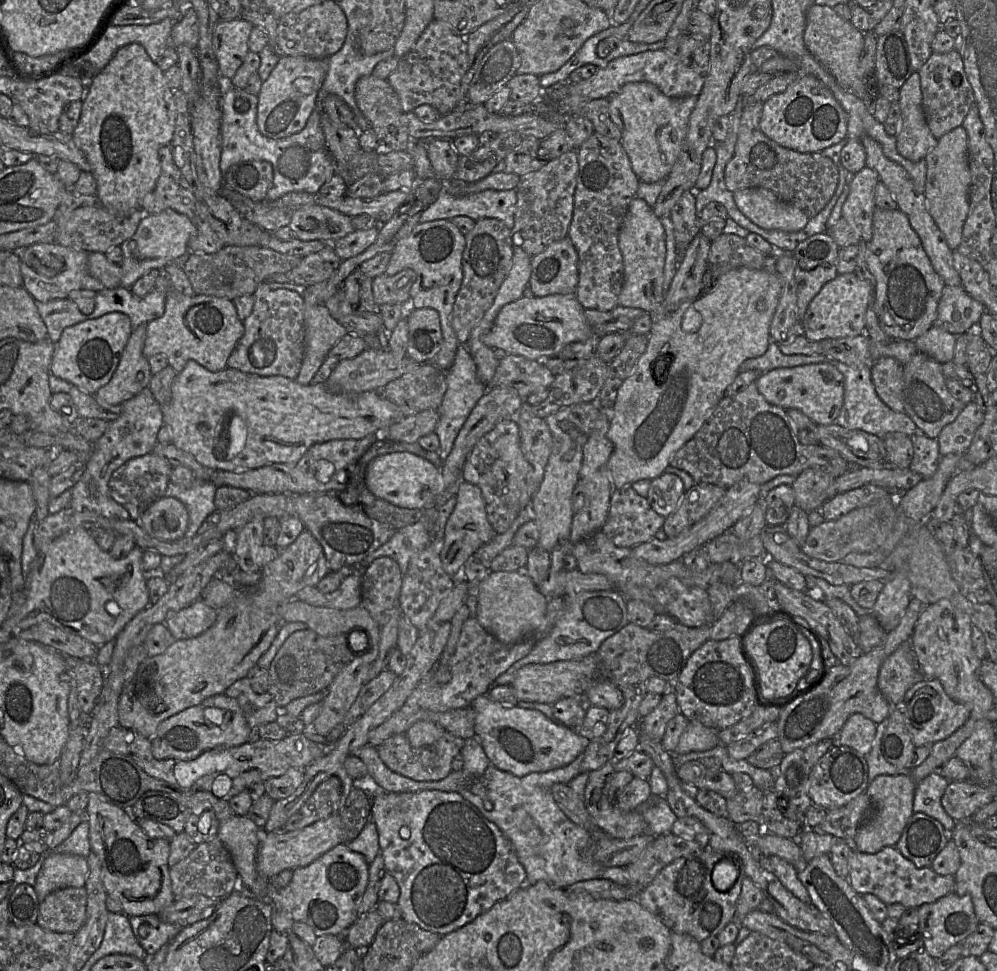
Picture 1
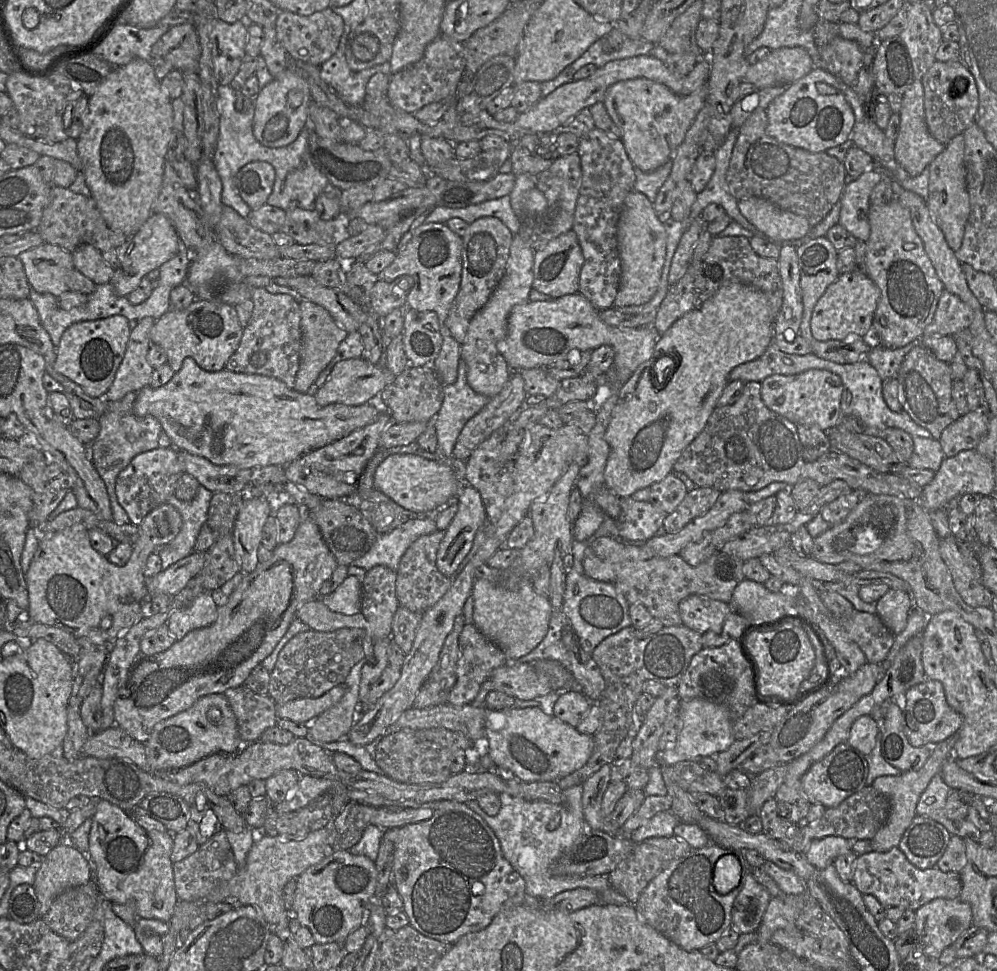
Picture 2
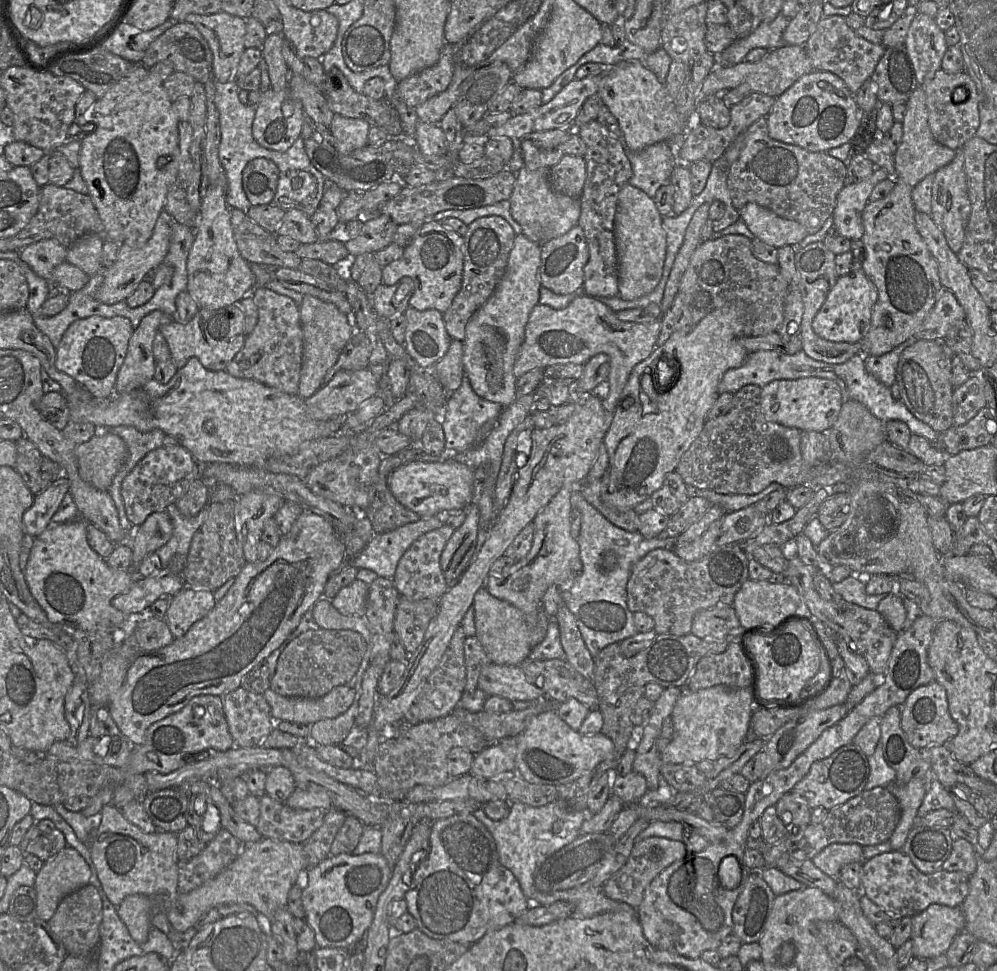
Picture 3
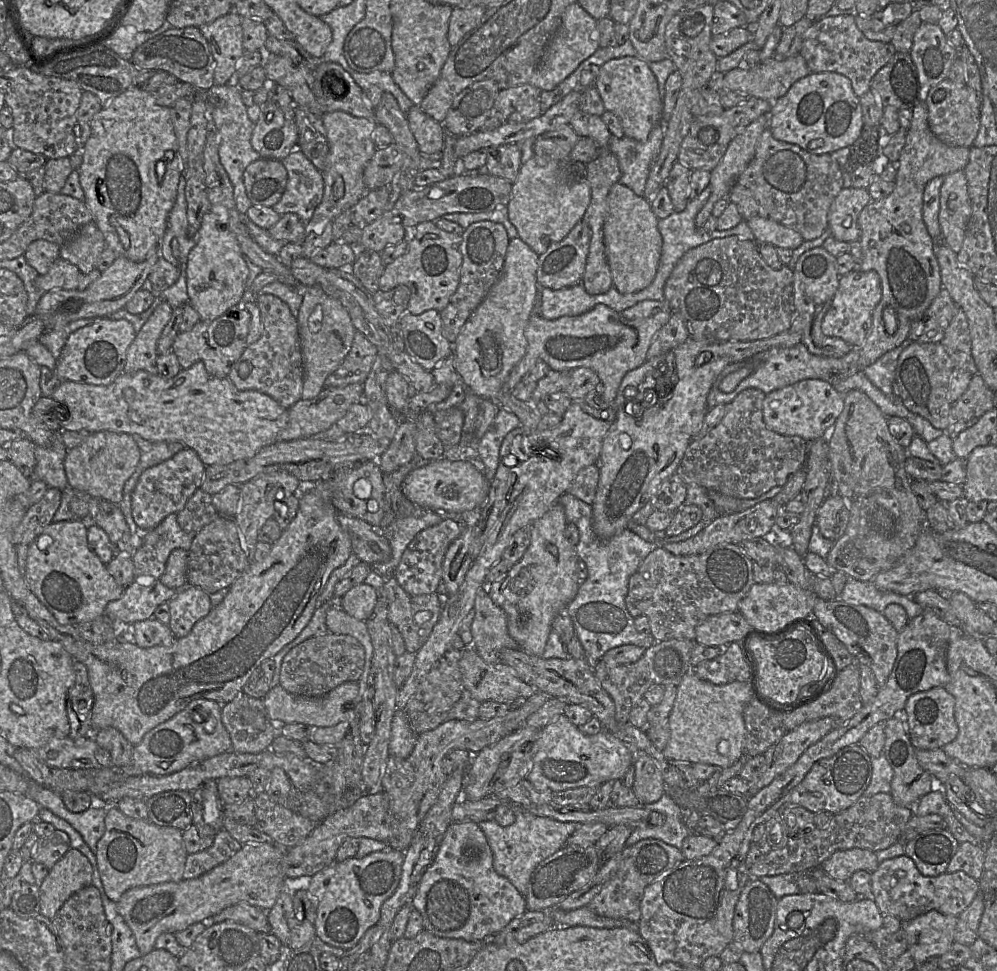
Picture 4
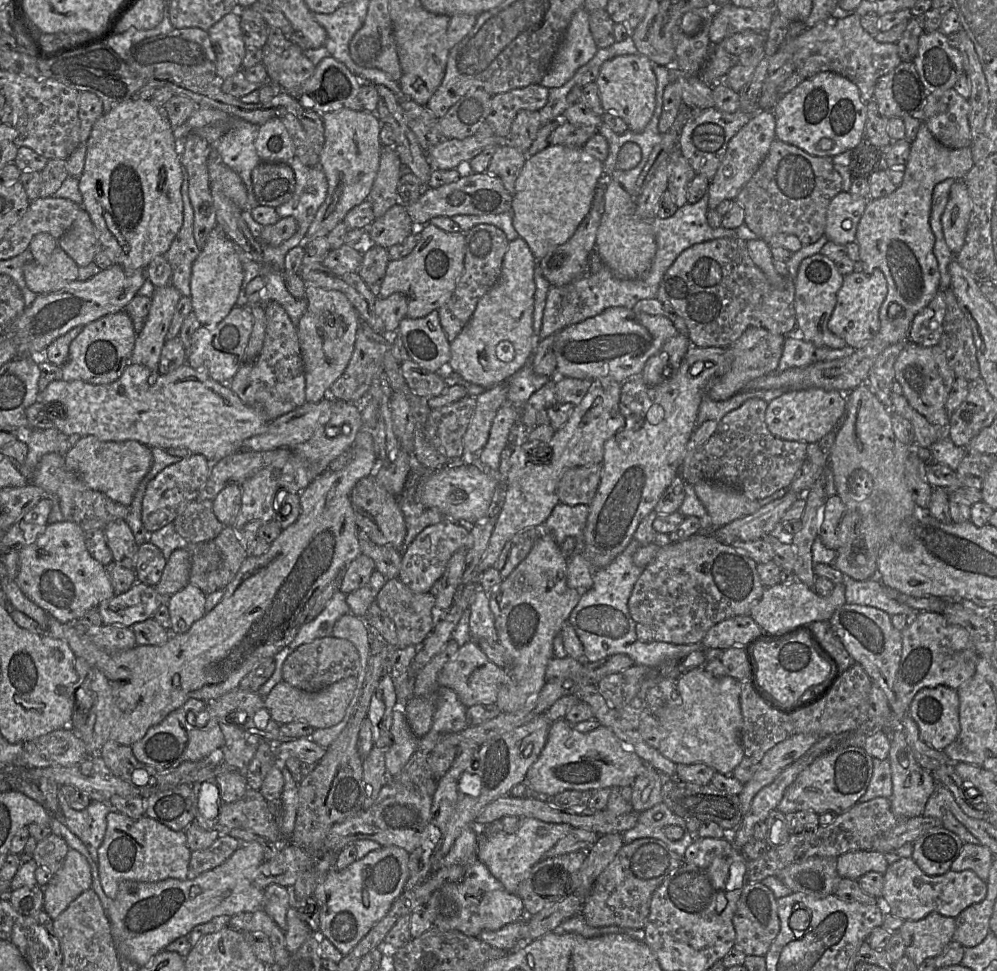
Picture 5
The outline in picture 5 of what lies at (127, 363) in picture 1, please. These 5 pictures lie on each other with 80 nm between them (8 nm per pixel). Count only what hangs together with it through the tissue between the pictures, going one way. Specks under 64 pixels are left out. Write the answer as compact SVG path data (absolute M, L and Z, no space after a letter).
M172 285L156 288L148 316L137 332L130 363L158 372L160 354L167 339L175 308L181 293Z

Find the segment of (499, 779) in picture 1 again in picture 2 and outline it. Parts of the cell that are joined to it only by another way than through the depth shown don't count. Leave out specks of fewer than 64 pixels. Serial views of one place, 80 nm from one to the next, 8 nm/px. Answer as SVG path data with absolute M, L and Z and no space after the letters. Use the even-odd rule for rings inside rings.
M577 788L563 790L562 801L558 804L544 800L526 800L521 797L512 796L508 793L498 794L501 801L501 809L495 816L487 814L477 800L471 800L469 807L479 814L496 834L506 860L519 872L526 884L526 893L529 896L537 897L541 901L550 900L557 894L575 888L589 888L597 891L601 896L601 903L625 905L629 900L621 893L616 891L610 884L608 875L597 875L587 877L554 877L549 873L549 865L564 850L574 844L581 837L588 826L584 818L583 802ZM556 815L560 815L560 823L555 829L549 829L549 822Z

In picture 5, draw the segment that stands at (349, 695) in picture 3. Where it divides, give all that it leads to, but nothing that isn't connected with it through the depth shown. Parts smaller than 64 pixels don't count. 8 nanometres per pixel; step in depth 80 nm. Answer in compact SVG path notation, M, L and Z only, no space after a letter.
M350 676L316 693L309 693L295 688L282 680L273 687L264 698L264 702L273 719L280 725L300 721L308 723L314 729L329 728L338 724L344 718L356 686L357 677Z

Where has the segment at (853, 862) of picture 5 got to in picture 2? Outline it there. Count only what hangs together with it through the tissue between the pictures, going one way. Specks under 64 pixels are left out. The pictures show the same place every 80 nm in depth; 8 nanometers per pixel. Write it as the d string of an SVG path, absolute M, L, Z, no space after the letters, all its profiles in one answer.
M827 836L812 841L806 858L816 869L824 869L833 864L834 859L852 850L852 845L857 839L845 839L838 836Z

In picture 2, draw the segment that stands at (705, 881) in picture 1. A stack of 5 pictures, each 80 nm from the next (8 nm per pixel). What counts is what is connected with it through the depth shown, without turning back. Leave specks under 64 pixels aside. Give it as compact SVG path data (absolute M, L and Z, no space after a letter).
M712 842L670 861L648 883L634 904L640 919L686 951L716 943L731 928L734 900L743 887L739 883L732 891L721 894L713 885L715 863L729 853L738 857L742 868L747 867L742 851L729 850Z

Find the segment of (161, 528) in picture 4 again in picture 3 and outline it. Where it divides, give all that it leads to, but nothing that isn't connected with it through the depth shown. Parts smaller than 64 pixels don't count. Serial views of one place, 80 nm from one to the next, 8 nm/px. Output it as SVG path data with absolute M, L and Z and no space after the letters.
M176 503L170 504L166 508L172 525L173 533L170 540L155 552L160 557L162 569L168 568L174 556L187 557L194 534L204 523L208 512L209 503L194 517L183 517Z

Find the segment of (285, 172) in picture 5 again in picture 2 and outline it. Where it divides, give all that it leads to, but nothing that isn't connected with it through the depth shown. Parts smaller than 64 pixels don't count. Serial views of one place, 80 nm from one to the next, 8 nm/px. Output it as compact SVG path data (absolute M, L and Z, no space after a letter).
M252 161L243 166L235 177L241 198L256 209L267 203L275 181L275 169L266 161Z

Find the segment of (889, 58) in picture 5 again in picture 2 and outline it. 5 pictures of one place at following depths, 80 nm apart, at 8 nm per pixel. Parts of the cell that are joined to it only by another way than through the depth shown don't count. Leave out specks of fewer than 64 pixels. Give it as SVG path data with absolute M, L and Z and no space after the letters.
M819 19L814 42L826 70L850 87L854 87L863 66L872 65L875 57L875 49L863 50L856 41L841 37L837 22Z

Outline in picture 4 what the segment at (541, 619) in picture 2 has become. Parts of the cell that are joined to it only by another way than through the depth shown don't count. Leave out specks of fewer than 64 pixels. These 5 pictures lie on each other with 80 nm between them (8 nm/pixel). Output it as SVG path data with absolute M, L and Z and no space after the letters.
M484 587L477 590L471 626L472 646L488 663L497 664L502 649L521 649L508 632L507 617Z

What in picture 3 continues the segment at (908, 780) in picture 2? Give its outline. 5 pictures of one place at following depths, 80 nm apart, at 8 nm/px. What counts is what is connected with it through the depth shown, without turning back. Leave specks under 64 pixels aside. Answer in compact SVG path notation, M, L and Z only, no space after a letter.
M914 778L907 784L893 782L886 788L897 798L901 809L900 821L888 843L892 850L902 850L909 831L918 818L918 810L929 789L929 782L923 778Z

